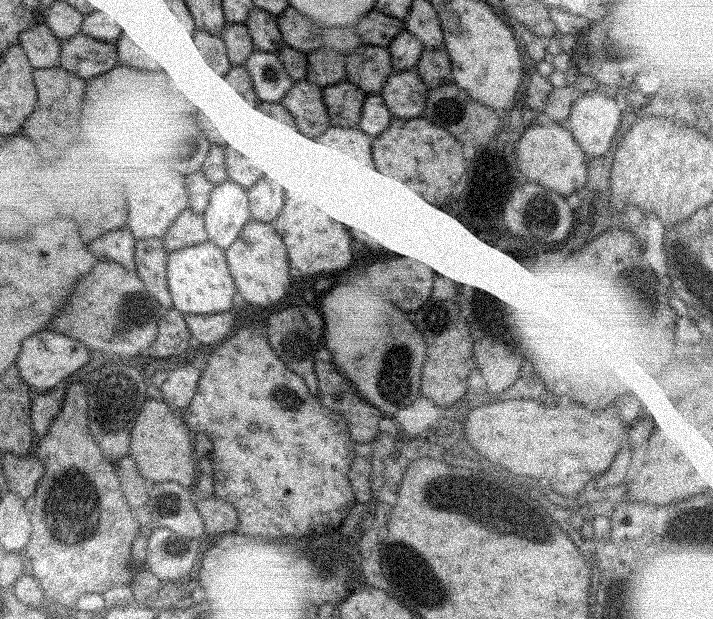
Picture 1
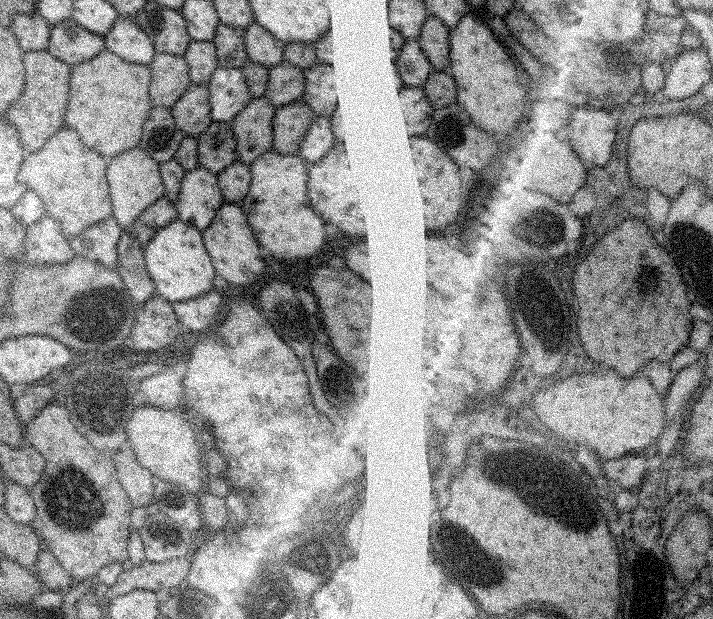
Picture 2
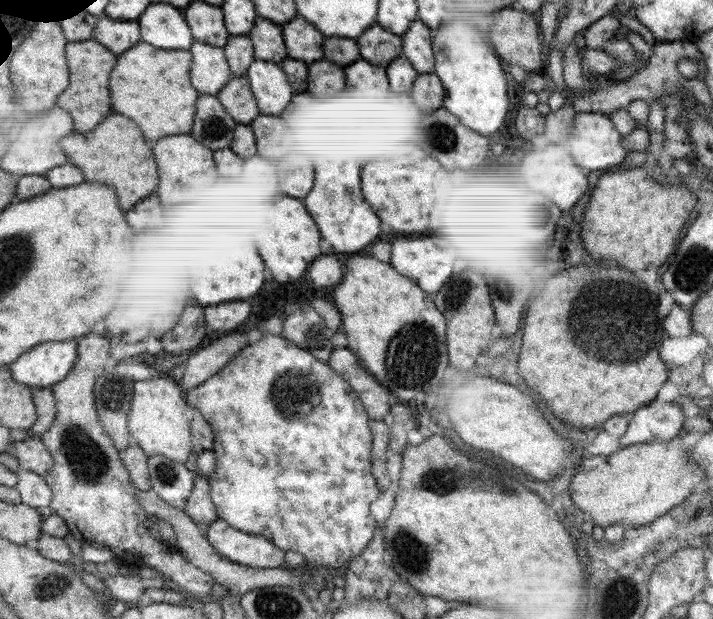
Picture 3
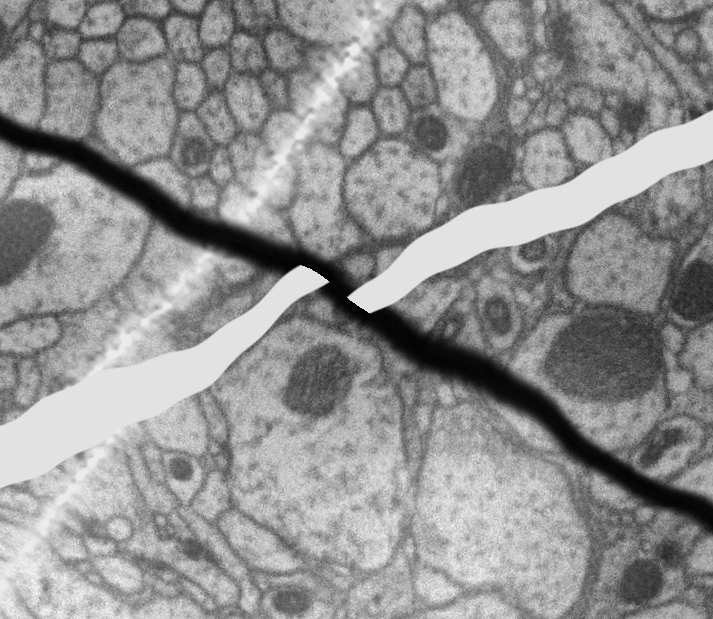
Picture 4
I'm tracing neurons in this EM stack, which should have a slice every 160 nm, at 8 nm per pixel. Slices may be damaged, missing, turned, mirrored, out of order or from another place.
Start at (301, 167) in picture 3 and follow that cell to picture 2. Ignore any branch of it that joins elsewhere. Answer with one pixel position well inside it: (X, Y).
(234, 181)

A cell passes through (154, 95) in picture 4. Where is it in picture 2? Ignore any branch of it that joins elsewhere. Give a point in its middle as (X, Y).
(110, 102)

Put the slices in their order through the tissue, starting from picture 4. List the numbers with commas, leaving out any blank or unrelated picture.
4, 3, 1, 2

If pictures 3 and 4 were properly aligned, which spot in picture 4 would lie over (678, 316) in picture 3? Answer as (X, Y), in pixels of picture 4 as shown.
(682, 339)

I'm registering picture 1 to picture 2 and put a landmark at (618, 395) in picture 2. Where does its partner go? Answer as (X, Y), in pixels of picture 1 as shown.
(591, 415)

